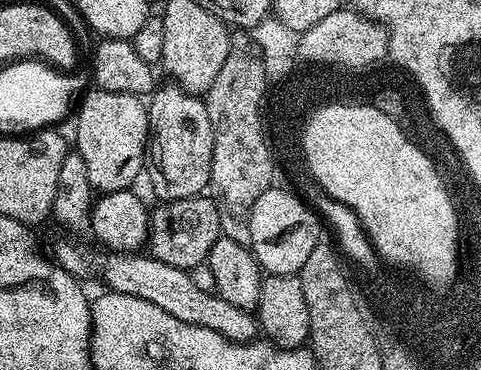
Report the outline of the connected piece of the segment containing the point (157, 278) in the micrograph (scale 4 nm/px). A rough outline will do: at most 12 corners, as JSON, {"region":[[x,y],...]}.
{"region":[[76,238],[51,255],[70,275],[143,297],[236,343],[258,338],[254,312],[203,293],[149,253],[93,252]]}

